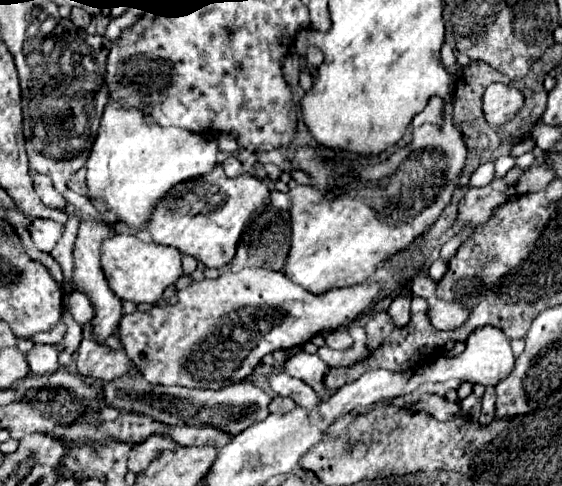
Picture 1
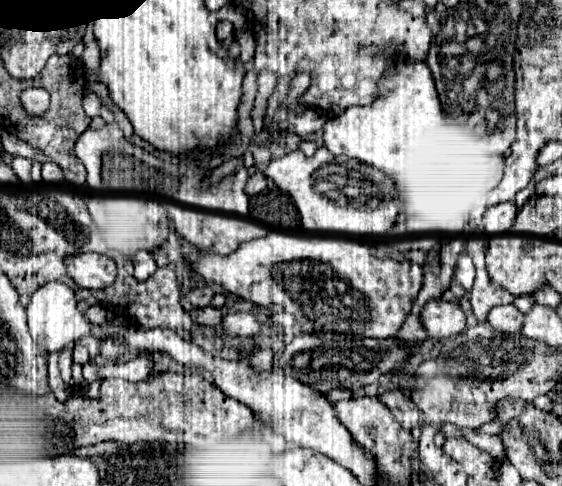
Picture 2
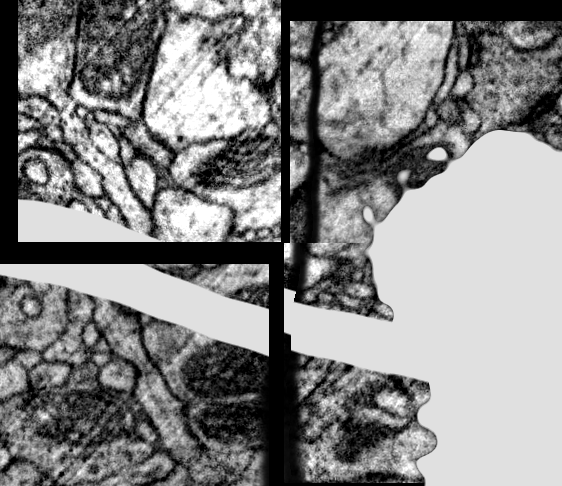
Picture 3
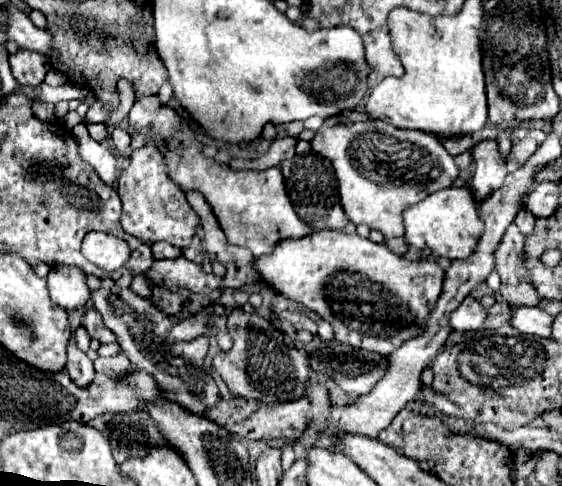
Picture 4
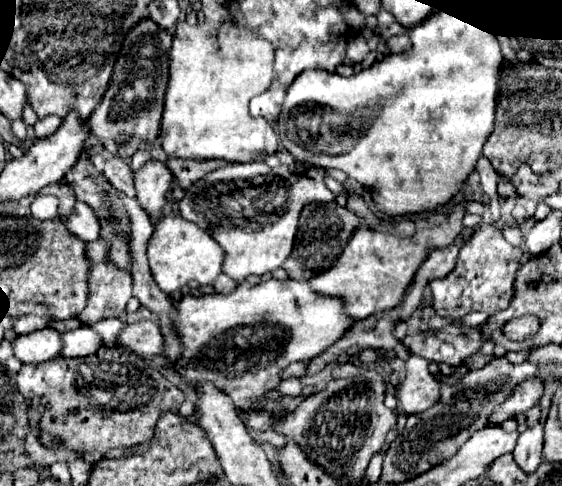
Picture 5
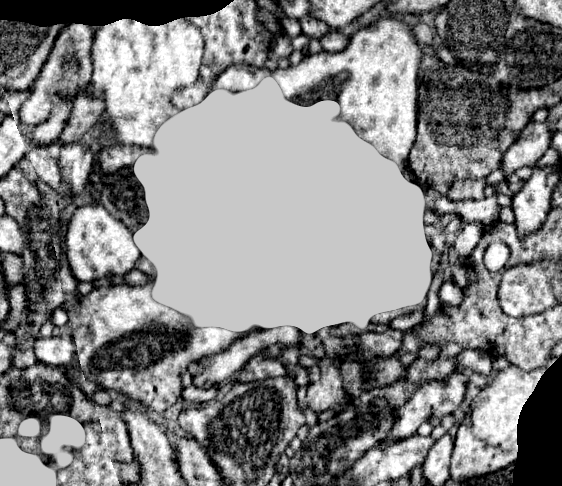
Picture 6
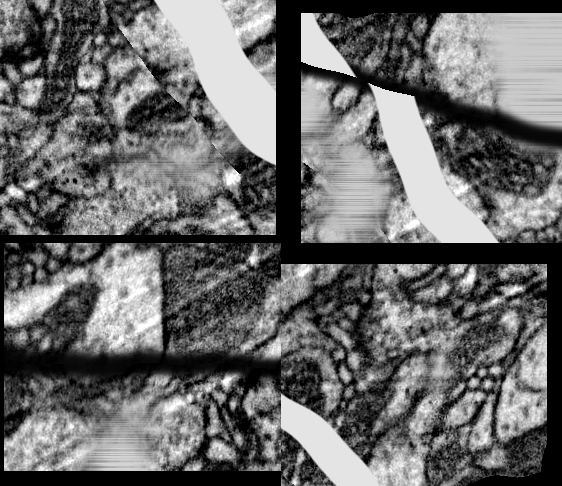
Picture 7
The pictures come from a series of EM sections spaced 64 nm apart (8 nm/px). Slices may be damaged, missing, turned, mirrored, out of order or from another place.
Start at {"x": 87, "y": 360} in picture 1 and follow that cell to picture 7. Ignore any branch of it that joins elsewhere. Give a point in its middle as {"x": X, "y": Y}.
{"x": 89, "y": 78}

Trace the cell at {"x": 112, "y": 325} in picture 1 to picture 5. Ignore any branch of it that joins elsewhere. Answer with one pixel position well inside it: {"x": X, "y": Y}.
{"x": 154, "y": 179}

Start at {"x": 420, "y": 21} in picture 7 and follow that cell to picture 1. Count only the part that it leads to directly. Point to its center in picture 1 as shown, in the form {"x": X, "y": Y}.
{"x": 82, "y": 19}

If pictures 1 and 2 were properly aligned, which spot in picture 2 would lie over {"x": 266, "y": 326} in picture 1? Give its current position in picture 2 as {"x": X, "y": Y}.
{"x": 277, "y": 276}

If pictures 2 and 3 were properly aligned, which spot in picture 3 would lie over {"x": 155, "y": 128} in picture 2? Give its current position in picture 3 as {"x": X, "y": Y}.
{"x": 404, "y": 111}

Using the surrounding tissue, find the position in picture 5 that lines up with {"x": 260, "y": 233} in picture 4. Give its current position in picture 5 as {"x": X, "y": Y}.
{"x": 369, "y": 290}

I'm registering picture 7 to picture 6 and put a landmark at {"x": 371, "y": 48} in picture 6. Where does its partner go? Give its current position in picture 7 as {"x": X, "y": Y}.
{"x": 119, "y": 252}

